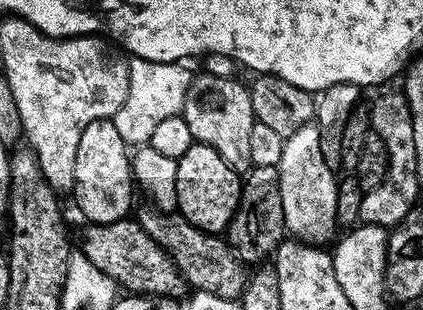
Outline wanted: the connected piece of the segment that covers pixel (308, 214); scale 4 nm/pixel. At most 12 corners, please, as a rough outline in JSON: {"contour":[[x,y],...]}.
{"contour":[[304,124],[278,165],[287,235],[337,235],[337,173],[320,132]]}

